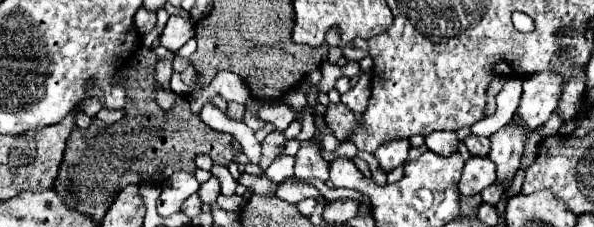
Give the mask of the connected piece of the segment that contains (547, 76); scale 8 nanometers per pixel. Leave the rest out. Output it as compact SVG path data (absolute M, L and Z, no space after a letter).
M542 71L542 75L530 75L524 79L524 93L518 107L518 117L528 131L546 123L556 109L562 95L562 79L554 71Z

